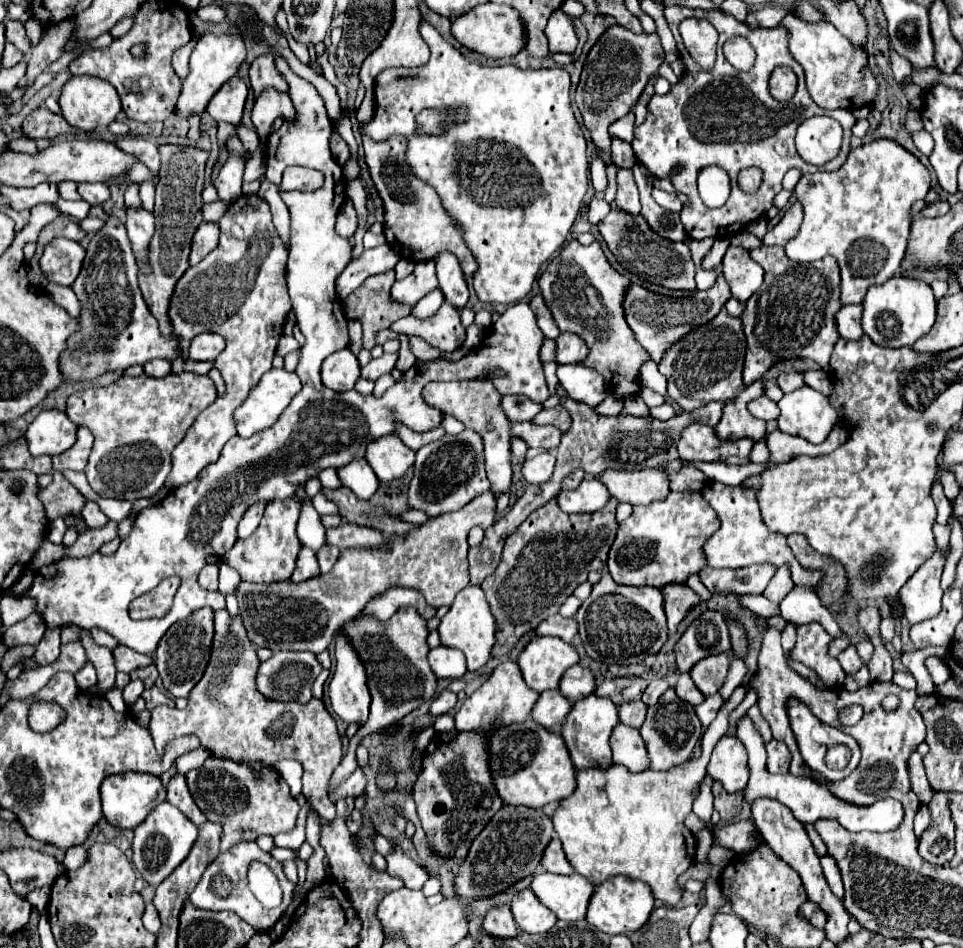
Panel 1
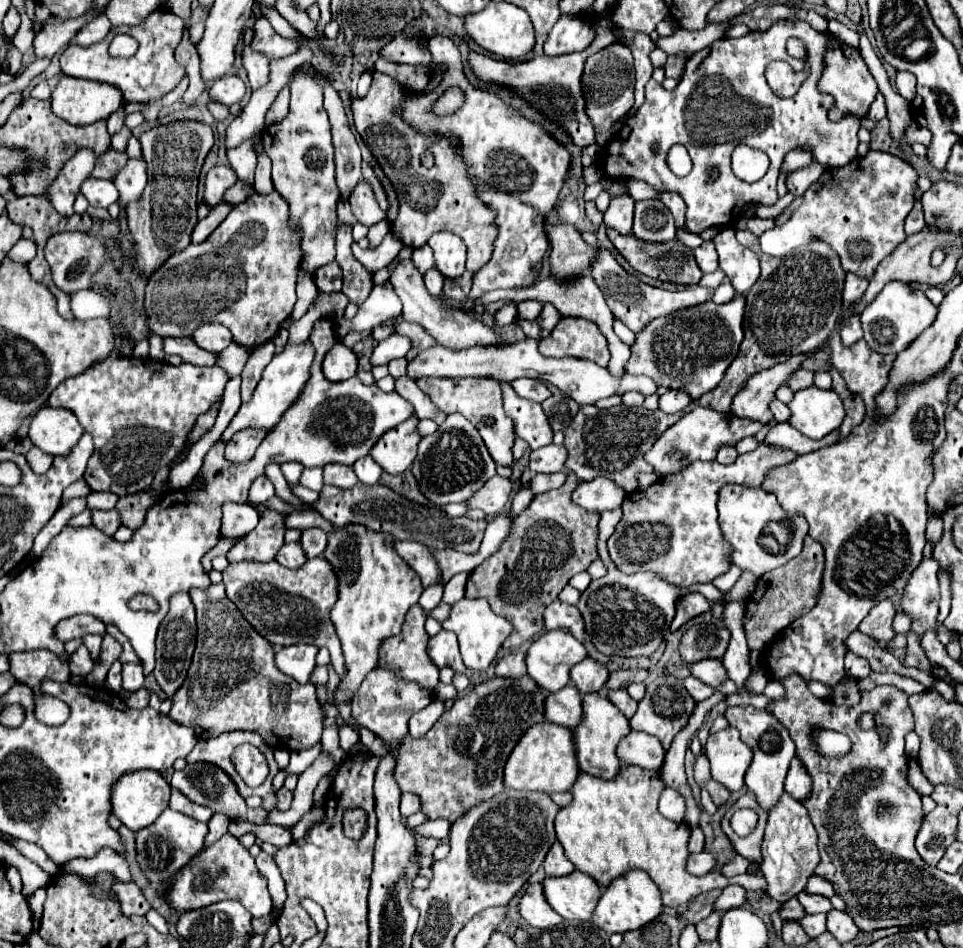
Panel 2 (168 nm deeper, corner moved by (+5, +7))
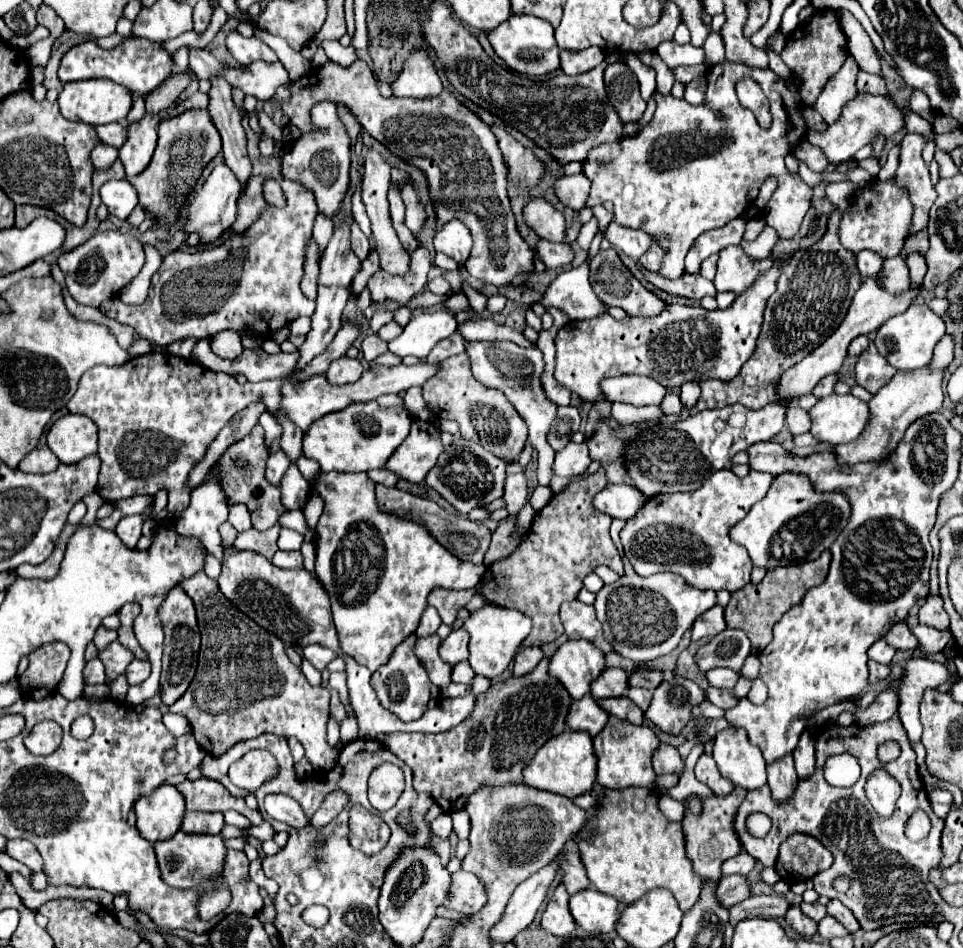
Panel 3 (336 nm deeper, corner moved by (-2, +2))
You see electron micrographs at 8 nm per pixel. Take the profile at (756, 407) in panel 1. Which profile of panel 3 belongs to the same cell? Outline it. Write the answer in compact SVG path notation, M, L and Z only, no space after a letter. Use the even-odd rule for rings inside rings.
M789 406L785 412L785 422L791 430L791 434L805 434L809 432L809 414L805 410L801 410L799 406Z

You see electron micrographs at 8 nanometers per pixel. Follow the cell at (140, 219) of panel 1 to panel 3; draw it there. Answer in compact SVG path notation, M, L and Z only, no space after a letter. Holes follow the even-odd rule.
M143 116L139 124L129 126L129 138L119 148L119 158L127 176L137 176L149 166L157 144L157 124L159 116Z

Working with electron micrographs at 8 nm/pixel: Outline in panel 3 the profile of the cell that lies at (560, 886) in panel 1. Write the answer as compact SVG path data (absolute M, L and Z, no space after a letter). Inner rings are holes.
M585 888L569 898L569 910L577 926L587 932L613 932L619 906L613 896L605 896L595 888Z

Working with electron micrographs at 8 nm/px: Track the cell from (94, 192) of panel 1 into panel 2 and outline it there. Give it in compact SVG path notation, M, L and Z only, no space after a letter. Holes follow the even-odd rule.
M86 179L82 183L82 195L88 199L90 205L94 207L104 207L108 209L112 203L118 201L118 189L114 187L112 181L106 179Z

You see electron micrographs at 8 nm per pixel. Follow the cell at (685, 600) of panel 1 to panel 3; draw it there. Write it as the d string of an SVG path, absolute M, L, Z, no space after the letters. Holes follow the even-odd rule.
M713 606L707 612L703 612L691 626L691 640L699 640L705 636L715 636L717 632L725 630L723 620L723 606Z

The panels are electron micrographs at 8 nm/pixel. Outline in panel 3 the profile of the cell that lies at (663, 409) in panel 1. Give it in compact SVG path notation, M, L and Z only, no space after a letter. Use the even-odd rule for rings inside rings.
M687 382L687 384L683 384L683 386L681 386L681 394L679 394L679 398L683 400L681 404L683 404L683 408L685 408L685 410L693 408L693 406L697 404L699 396L701 396L701 390L699 390L699 384L693 384L693 382Z

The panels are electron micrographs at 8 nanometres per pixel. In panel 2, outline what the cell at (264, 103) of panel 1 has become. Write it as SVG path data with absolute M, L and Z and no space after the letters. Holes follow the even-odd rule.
M244 45L242 49L242 65L248 73L252 89L258 89L268 83L268 59L260 51L254 51L250 45Z

